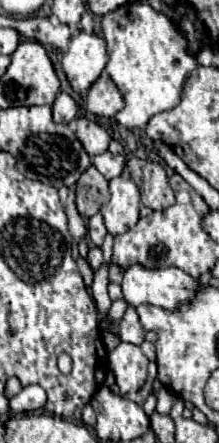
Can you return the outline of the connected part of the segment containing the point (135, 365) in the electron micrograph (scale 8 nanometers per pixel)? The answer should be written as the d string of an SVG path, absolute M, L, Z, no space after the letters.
M120 342L110 354L110 368L116 374L116 384L120 394L128 394L130 390L140 390L146 382L146 366L148 358L142 354L138 346L130 346L128 342Z

